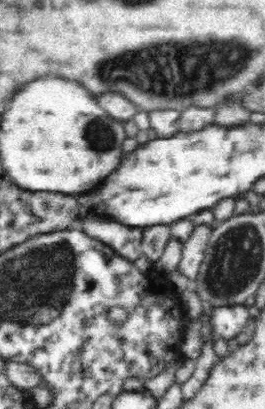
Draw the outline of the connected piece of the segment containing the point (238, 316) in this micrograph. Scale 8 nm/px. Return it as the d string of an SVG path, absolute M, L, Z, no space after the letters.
M243 305L215 306L211 323L217 338L236 337L249 320L248 308Z

